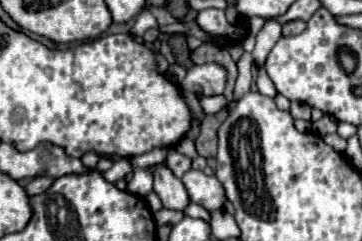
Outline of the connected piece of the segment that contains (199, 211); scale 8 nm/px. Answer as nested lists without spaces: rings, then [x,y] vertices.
[[[190,202],[189,205],[184,209],[184,214],[193,218],[201,218],[210,222],[211,216],[210,212],[206,210],[203,206],[200,206],[196,203]]]

